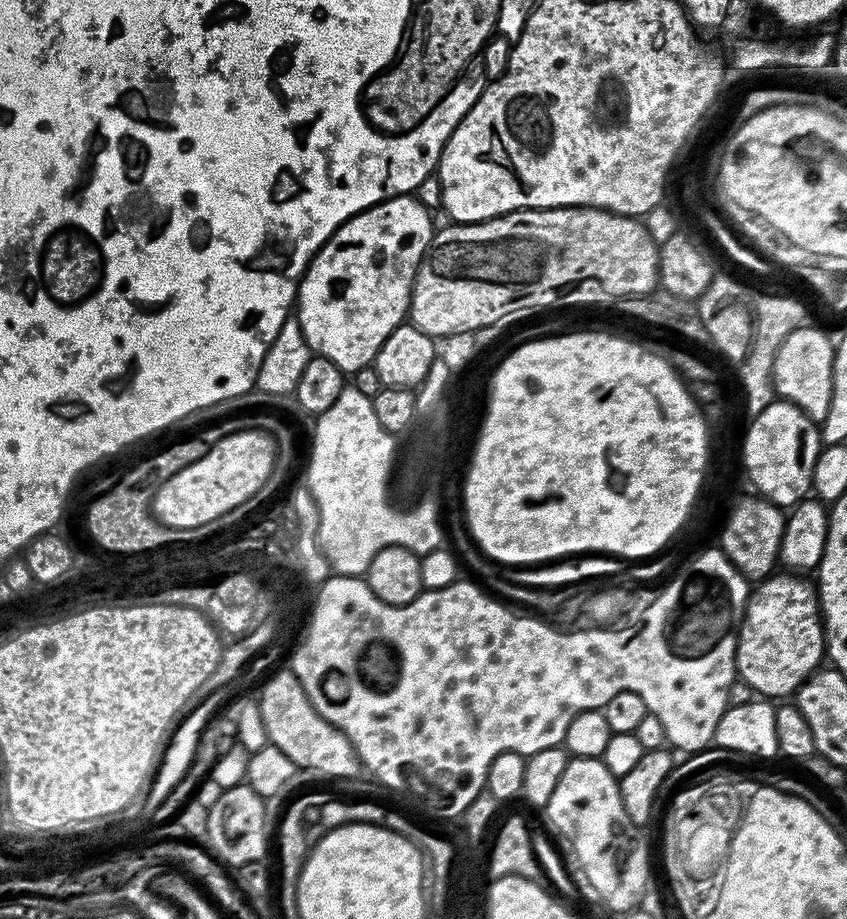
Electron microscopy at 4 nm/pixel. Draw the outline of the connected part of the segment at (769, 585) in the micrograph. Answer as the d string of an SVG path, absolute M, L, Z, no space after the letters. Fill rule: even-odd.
M786 574L790 576L776 576L773 575L771 578L765 579L763 583L759 585L760 588L757 590L756 593L753 594L752 597L748 600L748 609L744 612L744 621L739 621L738 624L738 631L736 632L736 663L734 665L734 672L737 677L740 676L742 679L745 680L746 683L749 684L750 687L756 691L756 694L759 694L761 697L764 698L773 698L772 696L784 696L780 698L788 698L795 693L796 689L800 687L800 685L810 676L813 672L817 671L821 667L820 659L823 661L826 656L826 649L824 646L824 641L822 639L822 617L818 611L818 600L817 597L814 595L813 589L812 592L810 589L807 588L806 585L803 584L800 580L795 580L795 575ZM778 620L782 620L784 622L784 642L776 642L776 644L772 644L770 640L772 640L772 636L778 636L780 632L782 632L782 628L778 628L780 624L778 624Z

